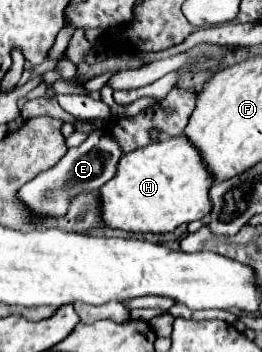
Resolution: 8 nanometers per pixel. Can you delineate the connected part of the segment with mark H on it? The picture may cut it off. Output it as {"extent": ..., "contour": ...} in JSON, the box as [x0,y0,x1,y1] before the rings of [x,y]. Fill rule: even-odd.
{"extent":[100,135,210,233],"contour":[[[184,135],[156,141],[122,155],[116,175],[100,187],[102,223],[110,229],[134,233],[170,233],[182,223],[192,223],[210,213],[210,187],[210,173]]]}

